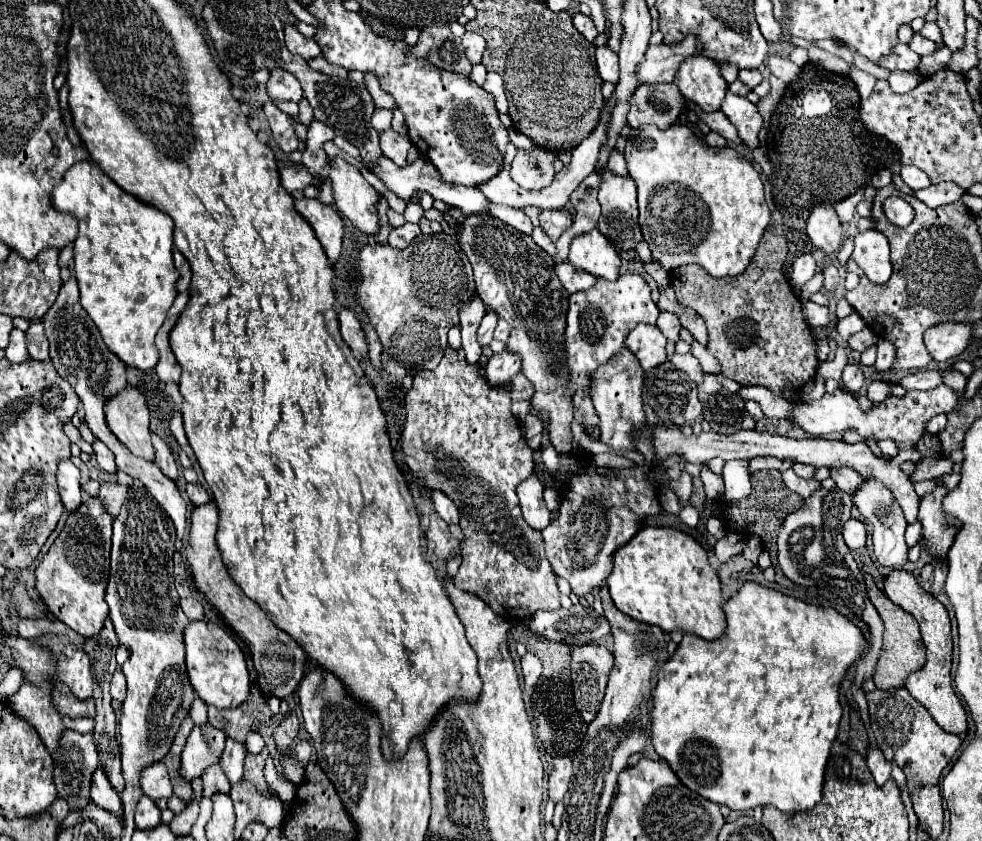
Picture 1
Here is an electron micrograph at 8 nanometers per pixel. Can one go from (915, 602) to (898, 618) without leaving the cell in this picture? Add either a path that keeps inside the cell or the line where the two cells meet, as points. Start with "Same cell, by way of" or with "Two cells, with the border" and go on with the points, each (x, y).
Two cells, with the border (882, 590), (891, 602), (900, 606), (905, 612), (908, 612), (915, 618), (926, 648), (926, 658), (923, 667), (919, 671), (907, 676), (904, 687)

